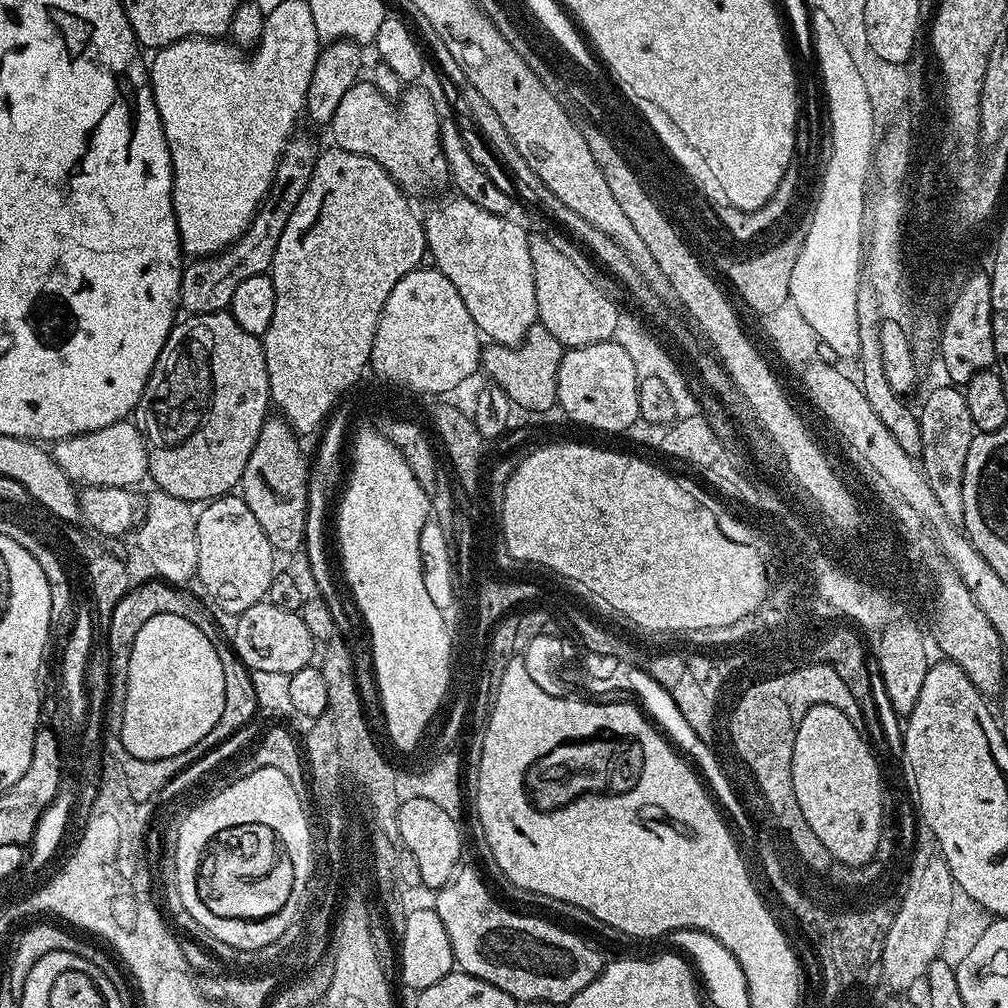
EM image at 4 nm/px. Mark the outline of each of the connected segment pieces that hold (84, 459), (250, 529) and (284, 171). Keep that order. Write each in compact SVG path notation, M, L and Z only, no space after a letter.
M128 420L55 441L51 454L63 472L80 486L135 489L136 483L148 476L148 443L139 427Z
M240 494L220 496L207 501L196 517L198 534L198 566L196 576L208 591L207 599L224 612L239 614L250 606L261 603L268 595L274 575L274 549L262 532L259 521L251 513Z
M293 135L284 147L284 152L280 156L280 161L276 167L276 173L272 179L272 188L268 191L267 201L261 204L252 224L236 243L225 248L223 252L217 252L215 256L205 256L191 261L192 265L185 267L180 274L180 308L185 313L201 316L211 312L225 311L231 305L234 298L234 290L238 290L241 282L246 282L246 278L263 276L269 271L274 262L274 250L278 250L278 238L282 238L282 230L286 230L286 222L290 222L290 214L294 214L294 206L298 206L298 198L302 198L302 190L310 186L310 178L314 174L316 159L322 151L321 145L316 145L308 136Z

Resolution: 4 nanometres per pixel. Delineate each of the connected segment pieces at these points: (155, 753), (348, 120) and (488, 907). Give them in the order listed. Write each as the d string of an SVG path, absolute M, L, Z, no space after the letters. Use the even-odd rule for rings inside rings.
M154 614L150 622L142 622L142 630L138 630L138 638L134 638L134 646L130 650L126 714L122 714L122 730L118 737L134 758L172 758L190 750L213 730L214 722L222 718L225 698L226 681L222 678L220 655L214 641L206 638L203 627L187 616Z
M358 82L346 90L342 102L338 102L338 110L334 110L334 118L330 131L335 147L345 148L354 154L362 154L366 158L374 158L394 178L397 186L409 197L417 198L431 188L440 188L449 183L448 163L440 145L441 113L436 113L436 104L424 92L403 93L402 99L395 104L383 96L371 82Z
M461 867L435 896L434 907L450 938L455 965L506 991L517 1003L550 1001L565 1005L604 968L605 957L582 937L502 906L472 868Z

